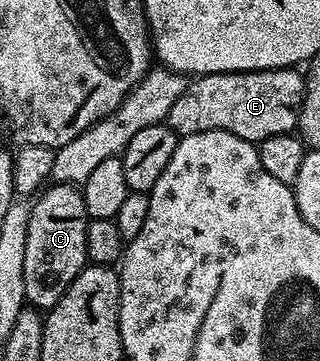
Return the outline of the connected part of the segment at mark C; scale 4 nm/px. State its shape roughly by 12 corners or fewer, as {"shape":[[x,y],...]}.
{"shape":[[51,184],[27,224],[23,288],[48,312],[87,265],[80,189]]}

